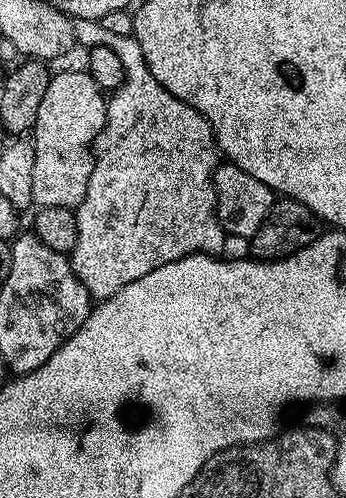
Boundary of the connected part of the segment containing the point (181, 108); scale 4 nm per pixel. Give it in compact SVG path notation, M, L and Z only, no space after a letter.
M95 19L75 20L72 28L76 34L76 43L79 46L82 45L81 48L87 49L98 45L106 45L110 49L114 49L114 53L118 53L118 58L122 61L122 69L126 69L124 84L107 96L108 112L106 113L104 128L96 139L90 185L86 185L86 197L82 197L82 201L74 209L76 224L78 225L78 241L70 253L72 268L78 277L78 281L82 281L82 285L86 285L86 289L92 295L93 300L103 301L114 297L114 293L118 293L118 289L130 285L130 281L138 281L138 277L146 277L146 273L150 273L162 265L170 265L170 261L178 261L187 255L211 255L216 257L221 254L226 232L216 216L216 190L212 184L212 174L218 166L218 148L216 138L212 136L212 126L205 121L202 113L194 110L189 103L178 101L178 97L174 97L174 93L165 89L156 80L154 73L150 73L150 65L146 65L146 57L142 57L142 45L138 45L135 37L132 35L118 37L115 33L109 33L107 29L102 29L102 25Z

